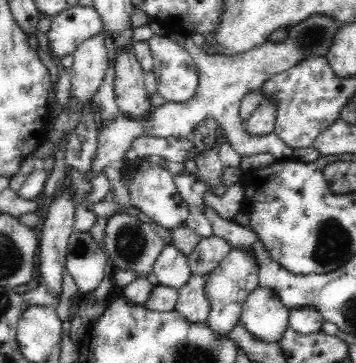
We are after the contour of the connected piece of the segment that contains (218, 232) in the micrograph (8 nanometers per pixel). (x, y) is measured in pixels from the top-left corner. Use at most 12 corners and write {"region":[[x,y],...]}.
{"region":[[205,207],[214,236],[233,248],[253,252],[257,236],[243,223],[229,221]]}

